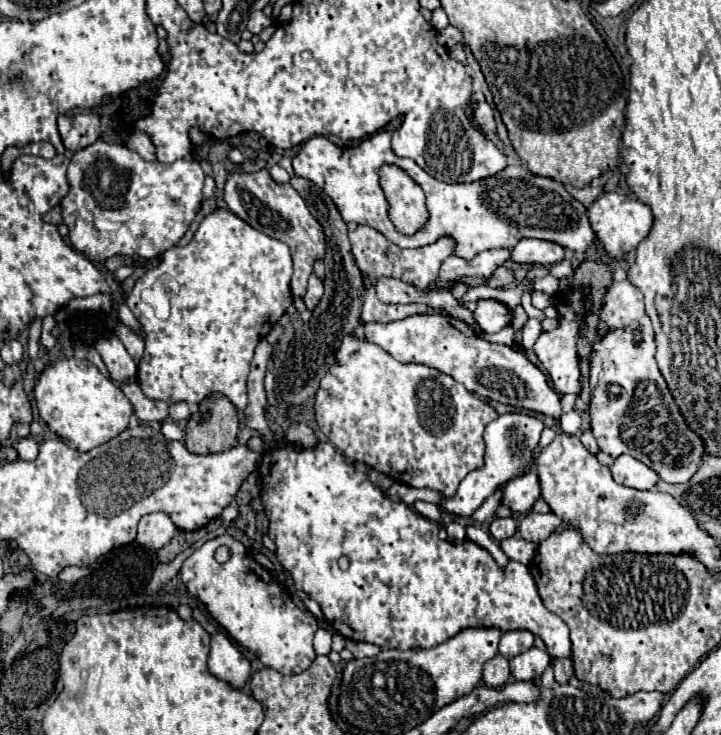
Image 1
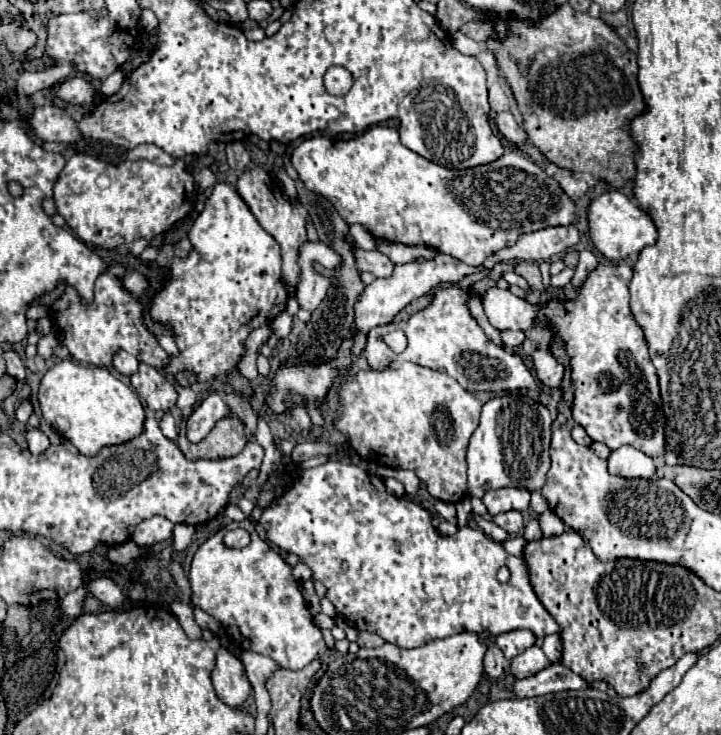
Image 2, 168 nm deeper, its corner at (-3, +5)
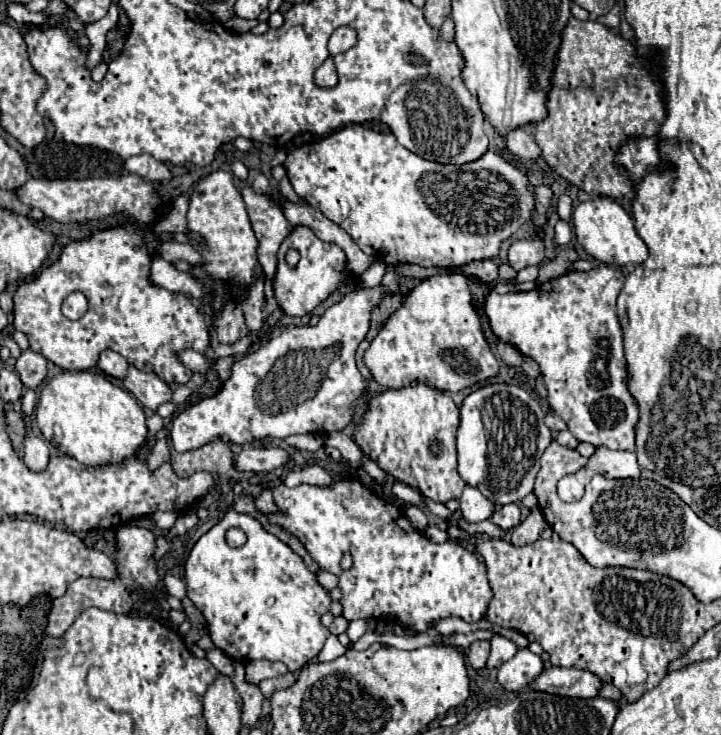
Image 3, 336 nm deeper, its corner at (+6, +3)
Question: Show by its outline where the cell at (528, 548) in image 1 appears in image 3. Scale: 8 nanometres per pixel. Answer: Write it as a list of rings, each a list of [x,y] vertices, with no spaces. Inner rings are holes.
[[[423,498],[425,500],[425,504],[427,504],[427,510],[431,512],[431,514],[435,514],[435,516],[439,516],[439,518],[443,518],[443,520],[449,520],[449,518],[453,518],[453,512],[445,506],[445,504],[437,504],[437,502],[433,502],[433,500],[429,500],[429,498]]]

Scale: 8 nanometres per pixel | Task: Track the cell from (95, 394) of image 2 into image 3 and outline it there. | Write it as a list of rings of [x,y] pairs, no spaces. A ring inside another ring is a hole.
[[[93,369],[63,370],[53,376],[41,388],[35,416],[43,436],[85,466],[121,462],[141,450],[147,440],[145,414],[135,398]]]

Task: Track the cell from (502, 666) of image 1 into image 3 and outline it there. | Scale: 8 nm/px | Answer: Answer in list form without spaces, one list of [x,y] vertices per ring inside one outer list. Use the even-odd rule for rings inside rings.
[[[475,640],[469,648],[469,662],[475,670],[483,670],[489,658],[489,642],[487,640]]]

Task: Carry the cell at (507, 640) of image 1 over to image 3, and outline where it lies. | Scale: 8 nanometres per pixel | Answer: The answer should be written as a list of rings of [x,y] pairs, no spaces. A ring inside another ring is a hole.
[[[493,636],[491,638],[491,654],[487,660],[487,668],[499,668],[503,662],[511,660],[515,656],[515,652],[519,650],[519,646],[505,638],[505,636]]]

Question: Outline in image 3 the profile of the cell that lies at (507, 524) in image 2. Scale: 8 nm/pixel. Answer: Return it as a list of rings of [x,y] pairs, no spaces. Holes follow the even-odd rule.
[[[507,504],[507,506],[501,506],[497,512],[493,512],[491,522],[497,524],[499,528],[503,528],[503,530],[511,530],[521,522],[519,516],[521,516],[519,506],[517,504]]]

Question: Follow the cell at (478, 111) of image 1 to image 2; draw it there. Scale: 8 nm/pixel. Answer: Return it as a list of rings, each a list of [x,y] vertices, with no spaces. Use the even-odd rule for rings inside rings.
[[[500,112],[500,114],[496,116],[496,126],[498,126],[500,134],[502,134],[508,142],[512,142],[512,144],[524,144],[524,142],[528,142],[526,130],[516,124],[516,120],[514,120],[514,116],[512,116],[510,112]]]

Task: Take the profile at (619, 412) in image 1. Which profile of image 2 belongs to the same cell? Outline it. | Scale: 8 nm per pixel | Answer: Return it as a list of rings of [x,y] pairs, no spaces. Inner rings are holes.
[[[598,264],[580,286],[576,300],[548,300],[542,306],[530,304],[510,290],[490,288],[482,304],[490,324],[498,330],[526,332],[540,322],[564,342],[574,384],[572,418],[594,442],[602,442],[610,450],[630,444],[652,458],[662,458],[664,412],[658,376],[650,362],[642,328],[628,306],[630,278],[632,268],[628,264]]]

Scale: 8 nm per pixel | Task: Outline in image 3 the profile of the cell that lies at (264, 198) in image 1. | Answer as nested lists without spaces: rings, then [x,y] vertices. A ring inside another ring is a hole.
[[[249,184],[241,188],[253,232],[259,240],[259,262],[267,278],[273,278],[277,272],[277,250],[281,242],[291,234],[293,226],[285,218],[281,206],[273,202],[267,194],[257,194]]]

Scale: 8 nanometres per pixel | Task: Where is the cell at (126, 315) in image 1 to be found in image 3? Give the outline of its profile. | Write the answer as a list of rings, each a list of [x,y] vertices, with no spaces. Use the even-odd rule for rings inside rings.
[[[185,350],[185,352],[179,352],[177,358],[181,360],[181,364],[185,364],[189,370],[193,372],[207,372],[209,370],[209,358],[195,352],[195,350]]]

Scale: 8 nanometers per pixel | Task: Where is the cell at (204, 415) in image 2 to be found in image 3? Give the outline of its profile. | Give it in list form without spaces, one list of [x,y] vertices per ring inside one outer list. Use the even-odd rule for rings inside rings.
[[[387,266],[383,280],[375,288],[357,288],[349,292],[341,302],[325,310],[317,326],[287,326],[275,338],[271,338],[257,352],[247,354],[233,366],[231,378],[223,384],[215,398],[205,398],[199,404],[185,408],[171,424],[171,440],[177,452],[201,448],[203,444],[221,438],[229,444],[245,444],[253,438],[287,438],[291,434],[325,434],[343,430],[351,422],[351,404],[361,396],[365,382],[355,366],[355,350],[365,340],[371,326],[371,312],[379,306],[379,298],[391,298],[399,292],[403,274],[397,266]]]

